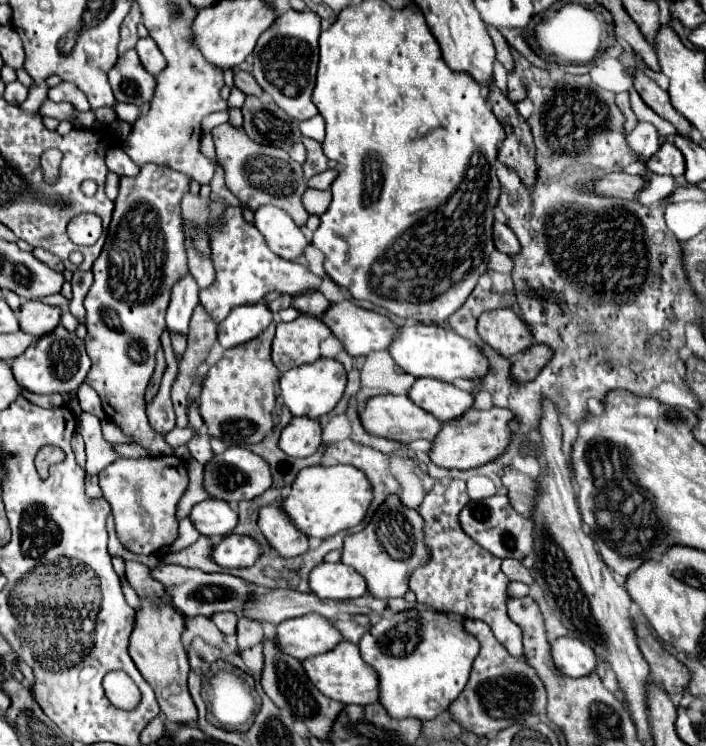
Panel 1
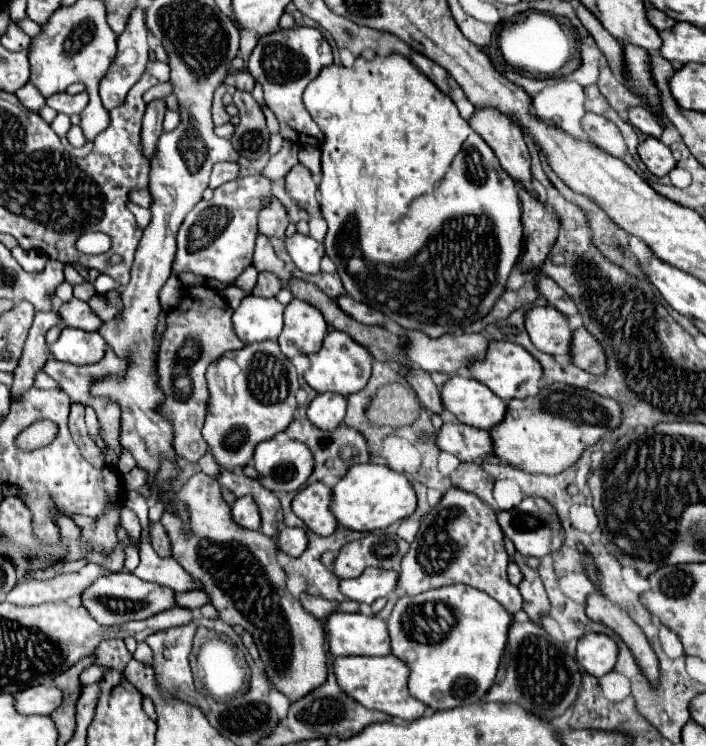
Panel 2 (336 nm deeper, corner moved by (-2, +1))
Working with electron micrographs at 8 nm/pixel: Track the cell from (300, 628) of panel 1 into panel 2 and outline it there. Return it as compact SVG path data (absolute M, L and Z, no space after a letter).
M334 612L326 622L332 656L388 656L390 636L386 622L360 612Z

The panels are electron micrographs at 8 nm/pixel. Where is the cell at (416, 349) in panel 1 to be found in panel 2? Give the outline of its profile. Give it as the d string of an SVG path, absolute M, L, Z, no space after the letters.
M494 340L494 344L490 344L490 348L488 348L484 362L470 364L470 372L472 372L474 380L480 380L482 384L486 384L496 396L500 396L506 402L512 398L524 400L526 396L538 394L540 380L542 380L542 366L538 364L538 360L514 342L496 342Z

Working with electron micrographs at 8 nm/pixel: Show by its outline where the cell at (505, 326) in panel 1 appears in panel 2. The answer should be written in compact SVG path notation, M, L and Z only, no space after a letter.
M552 306L532 308L526 314L526 330L534 346L546 354L566 360L572 350L572 326L568 318Z

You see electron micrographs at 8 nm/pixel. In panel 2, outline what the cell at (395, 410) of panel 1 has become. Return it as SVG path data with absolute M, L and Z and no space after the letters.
M444 422L436 440L440 450L458 456L462 462L494 458L494 442L488 436L488 430L482 428Z

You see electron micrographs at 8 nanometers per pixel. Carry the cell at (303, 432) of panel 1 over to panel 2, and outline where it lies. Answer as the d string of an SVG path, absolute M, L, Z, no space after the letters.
M336 392L318 394L308 408L308 418L320 430L334 430L346 416L346 404L346 396L338 396Z

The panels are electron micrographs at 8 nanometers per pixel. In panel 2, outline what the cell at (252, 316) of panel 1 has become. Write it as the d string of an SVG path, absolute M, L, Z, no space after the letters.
M246 296L232 316L234 330L244 344L276 340L284 326L282 312L284 306L276 298Z

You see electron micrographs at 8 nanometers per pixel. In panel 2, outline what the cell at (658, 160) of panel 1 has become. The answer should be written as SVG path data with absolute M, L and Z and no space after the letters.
M648 136L644 142L640 142L638 154L654 176L666 176L676 166L676 160L674 160L670 148L664 146L658 138Z

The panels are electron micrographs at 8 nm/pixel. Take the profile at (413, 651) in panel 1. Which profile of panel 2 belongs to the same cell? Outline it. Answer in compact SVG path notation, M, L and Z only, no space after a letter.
M464 584L444 586L422 592L418 596L400 598L388 620L388 632L392 640L392 654L404 660L412 670L408 680L410 694L422 700L432 710L448 710L454 706L478 704L480 700L484 700L496 678L502 652L508 640L508 628L512 622L514 616L506 608L502 608L502 604L498 604L486 592Z

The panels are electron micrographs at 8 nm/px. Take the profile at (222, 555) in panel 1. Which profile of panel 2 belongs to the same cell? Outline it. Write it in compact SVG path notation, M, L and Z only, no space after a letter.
M282 528L276 538L278 550L288 556L300 556L308 546L308 534L302 528Z

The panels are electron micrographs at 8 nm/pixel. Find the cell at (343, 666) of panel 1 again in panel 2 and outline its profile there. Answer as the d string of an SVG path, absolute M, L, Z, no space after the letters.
M342 656L334 660L334 674L338 678L338 684L342 690L360 702L362 706L370 710L386 712L388 716L396 716L402 720L416 720L426 714L426 704L412 698L408 692L408 676L410 668L396 656L382 656L382 658L370 658L370 656Z

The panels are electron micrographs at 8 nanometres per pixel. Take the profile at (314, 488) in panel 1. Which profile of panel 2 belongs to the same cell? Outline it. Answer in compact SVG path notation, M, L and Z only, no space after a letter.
M374 462L354 464L354 468L350 468L348 474L332 488L332 492L334 498L330 508L338 518L338 522L350 530L360 530L360 532L384 530L396 520L408 518L416 510L418 502L412 482L406 476Z

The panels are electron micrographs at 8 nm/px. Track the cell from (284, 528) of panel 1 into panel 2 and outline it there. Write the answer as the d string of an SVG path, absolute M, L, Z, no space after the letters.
M322 482L308 484L292 500L294 514L302 518L312 532L320 536L330 536L338 526L338 520L330 516L330 492L332 488Z

